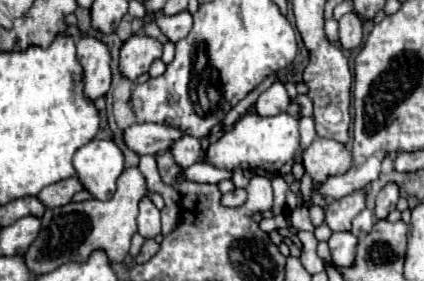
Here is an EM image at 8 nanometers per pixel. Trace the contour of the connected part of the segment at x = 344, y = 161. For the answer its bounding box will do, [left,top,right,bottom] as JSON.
[302,138,352,186]

